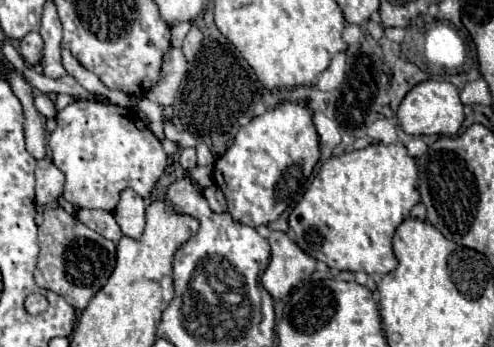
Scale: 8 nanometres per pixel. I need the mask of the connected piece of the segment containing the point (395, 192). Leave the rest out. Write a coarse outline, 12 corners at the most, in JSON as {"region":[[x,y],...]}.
{"region":[[356,139],[289,215],[307,255],[339,271],[397,267],[417,205],[416,157]]}

